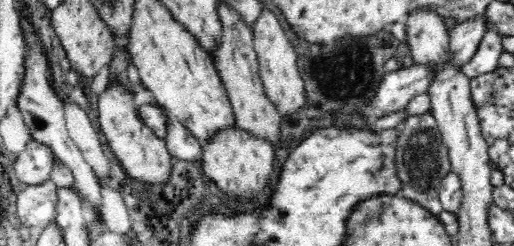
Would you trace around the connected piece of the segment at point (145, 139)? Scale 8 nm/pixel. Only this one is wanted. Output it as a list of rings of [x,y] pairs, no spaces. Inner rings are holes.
[[[119,82],[108,83],[106,90],[98,96],[98,122],[106,137],[106,145],[125,174],[144,185],[163,185],[171,176],[171,155],[164,138],[160,138],[145,125],[139,117],[139,109],[134,106],[134,93],[126,91]]]

